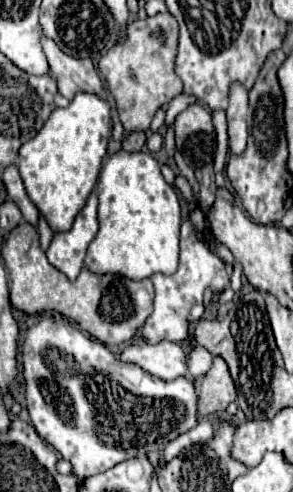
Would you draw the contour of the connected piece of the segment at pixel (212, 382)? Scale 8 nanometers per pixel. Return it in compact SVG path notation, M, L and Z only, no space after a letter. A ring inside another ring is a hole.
M214 356L212 368L208 370L208 376L204 376L202 386L198 390L198 416L200 418L214 416L226 410L226 406L234 400L236 400L236 388L228 364L224 362L224 358Z

